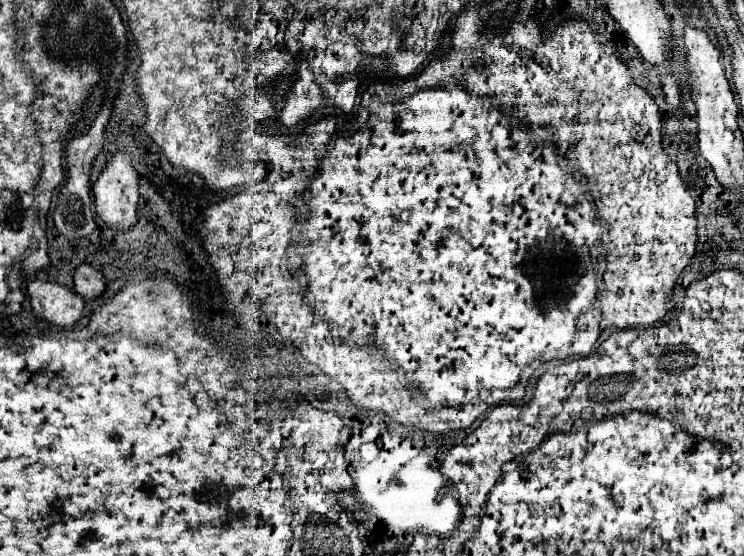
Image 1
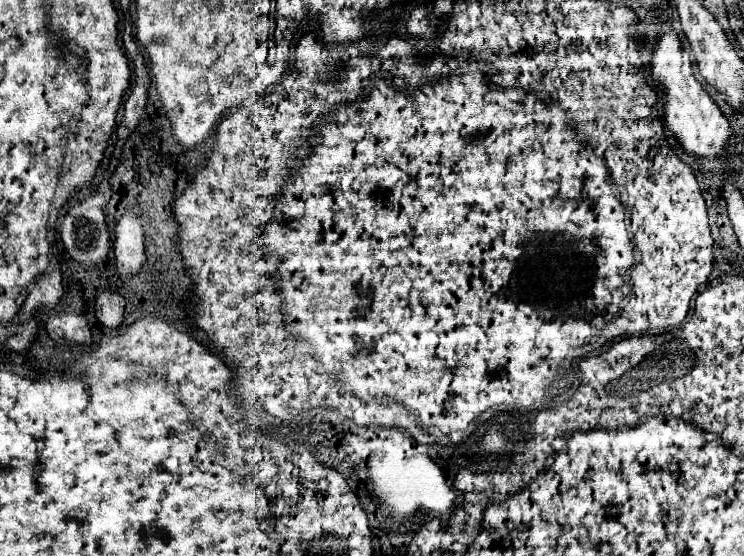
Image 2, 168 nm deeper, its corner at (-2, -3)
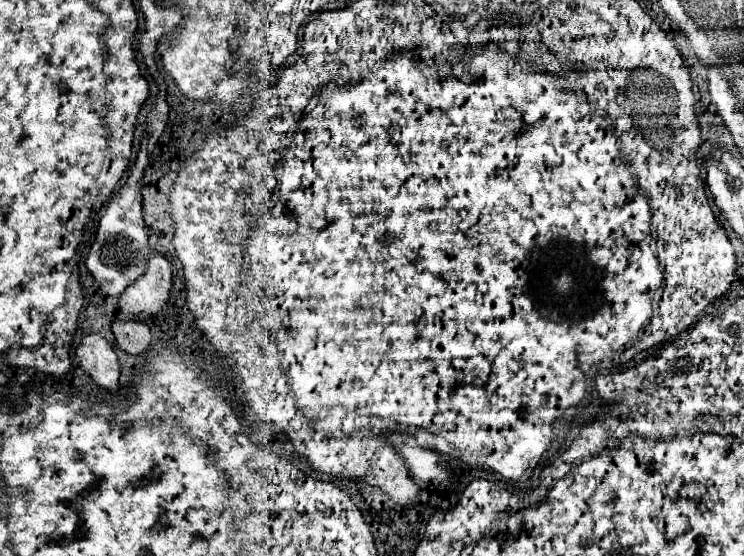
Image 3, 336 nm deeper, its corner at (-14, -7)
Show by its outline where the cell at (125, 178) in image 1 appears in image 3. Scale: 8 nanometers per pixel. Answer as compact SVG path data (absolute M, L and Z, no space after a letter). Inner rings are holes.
M150 254L146 270L120 296L124 314L156 314L166 304L172 286L170 262L160 254Z

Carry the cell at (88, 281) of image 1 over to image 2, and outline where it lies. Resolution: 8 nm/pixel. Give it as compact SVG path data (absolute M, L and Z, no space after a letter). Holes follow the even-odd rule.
M98 290L96 294L96 318L102 326L116 330L124 322L124 308L126 302L118 292Z

